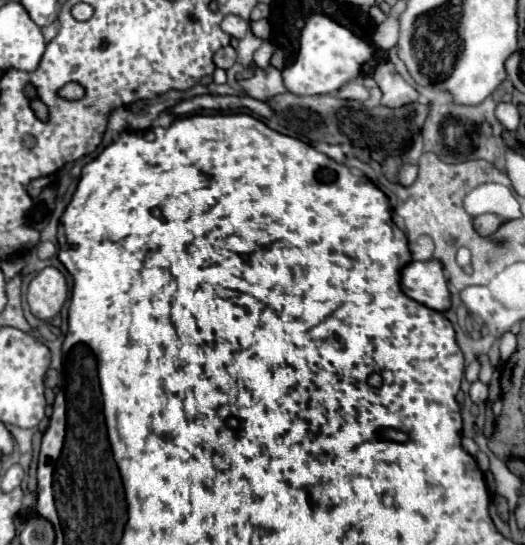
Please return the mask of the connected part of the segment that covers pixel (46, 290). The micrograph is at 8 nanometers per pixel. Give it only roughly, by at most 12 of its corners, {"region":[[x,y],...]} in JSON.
{"region":[[52,266],[28,284],[36,318],[50,320],[68,296],[66,278]]}

